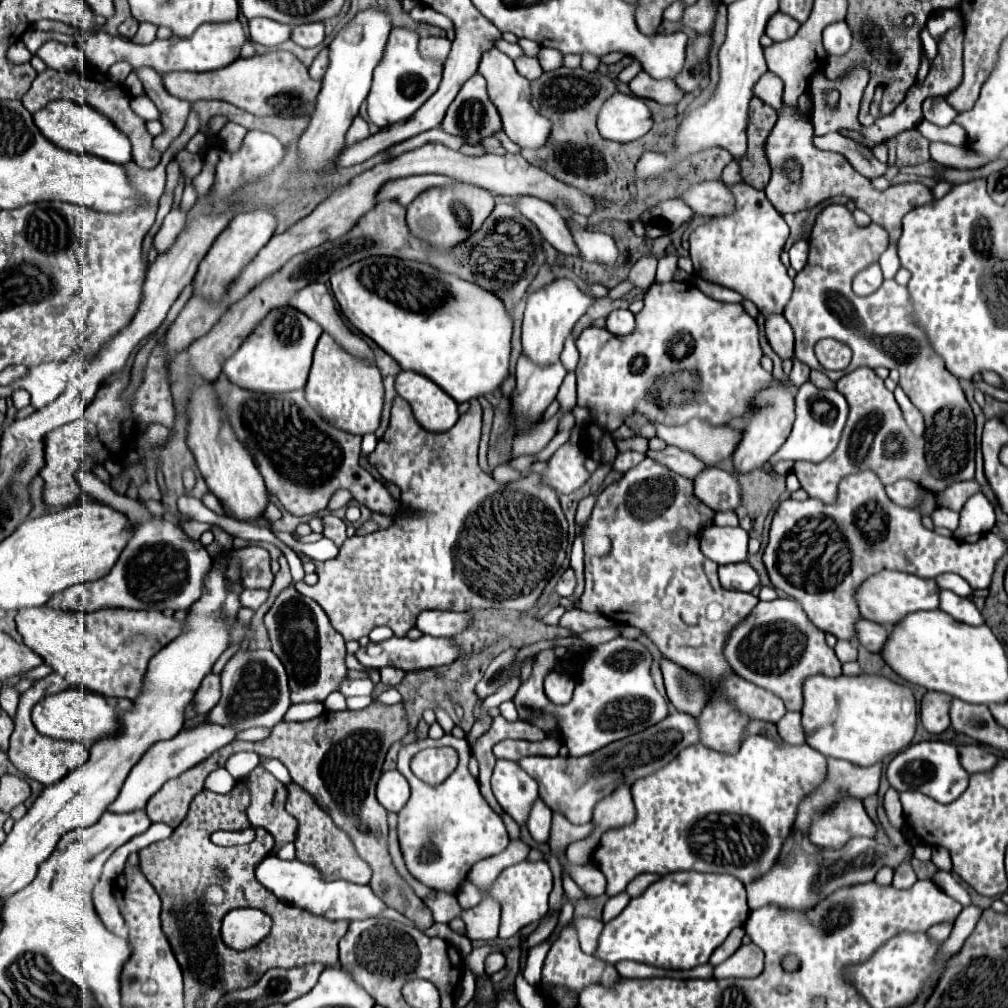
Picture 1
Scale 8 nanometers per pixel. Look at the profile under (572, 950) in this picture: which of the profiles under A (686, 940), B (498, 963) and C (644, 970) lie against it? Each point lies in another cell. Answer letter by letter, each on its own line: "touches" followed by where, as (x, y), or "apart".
A: touches (603, 960)
B: apart
C: touches (616, 970)

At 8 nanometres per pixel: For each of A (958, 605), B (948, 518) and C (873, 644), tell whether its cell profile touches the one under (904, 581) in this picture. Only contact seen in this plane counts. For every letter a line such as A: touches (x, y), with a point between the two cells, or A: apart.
A: touches (938, 598)
B: apart
C: touches (875, 622)

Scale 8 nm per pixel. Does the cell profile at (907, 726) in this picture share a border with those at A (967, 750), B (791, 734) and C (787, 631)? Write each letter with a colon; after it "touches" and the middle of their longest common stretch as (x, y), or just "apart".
A: apart
B: touches (802, 727)
C: touches (814, 675)

